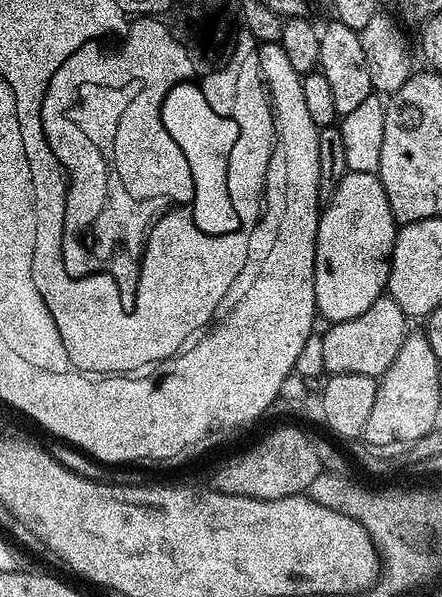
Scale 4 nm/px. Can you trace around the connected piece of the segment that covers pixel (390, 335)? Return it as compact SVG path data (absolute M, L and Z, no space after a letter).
M382 295L363 311L363 315L355 315L355 319L333 323L326 334L323 334L324 372L346 373L347 375L367 375L380 378L382 373L391 367L391 359L399 355L399 347L407 332L407 318L404 311L395 303L395 299Z

